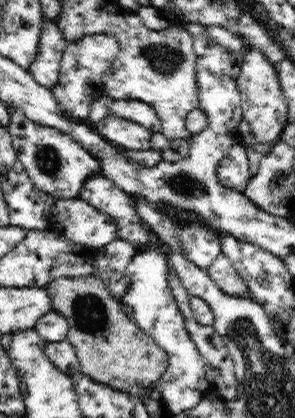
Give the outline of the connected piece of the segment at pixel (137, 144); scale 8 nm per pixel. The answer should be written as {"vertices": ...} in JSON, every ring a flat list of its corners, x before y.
{"vertices":[[109,115,95,126,109,143,125,151,145,151,153,146,149,129,119,116]]}

